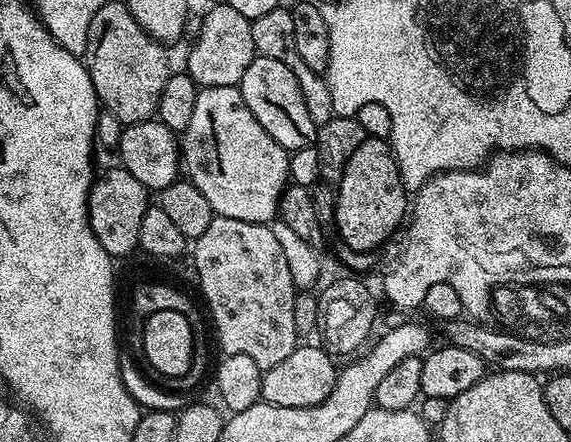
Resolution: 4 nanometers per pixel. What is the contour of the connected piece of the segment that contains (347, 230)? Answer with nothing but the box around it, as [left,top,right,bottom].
[333,139,407,254]

